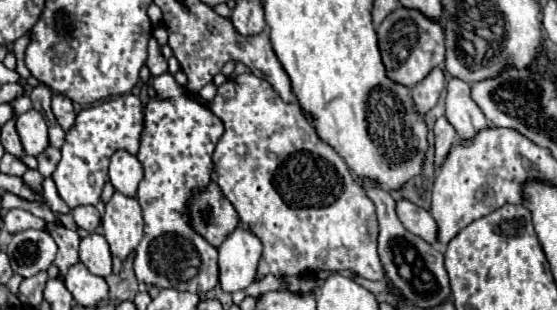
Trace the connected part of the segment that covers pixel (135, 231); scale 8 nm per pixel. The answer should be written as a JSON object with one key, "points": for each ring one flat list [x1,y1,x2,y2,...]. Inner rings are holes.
{"points":[[114,193,106,203,106,213,102,217,104,237,110,245,112,255,126,259,142,239,142,209,136,197,126,197,124,193]]}

